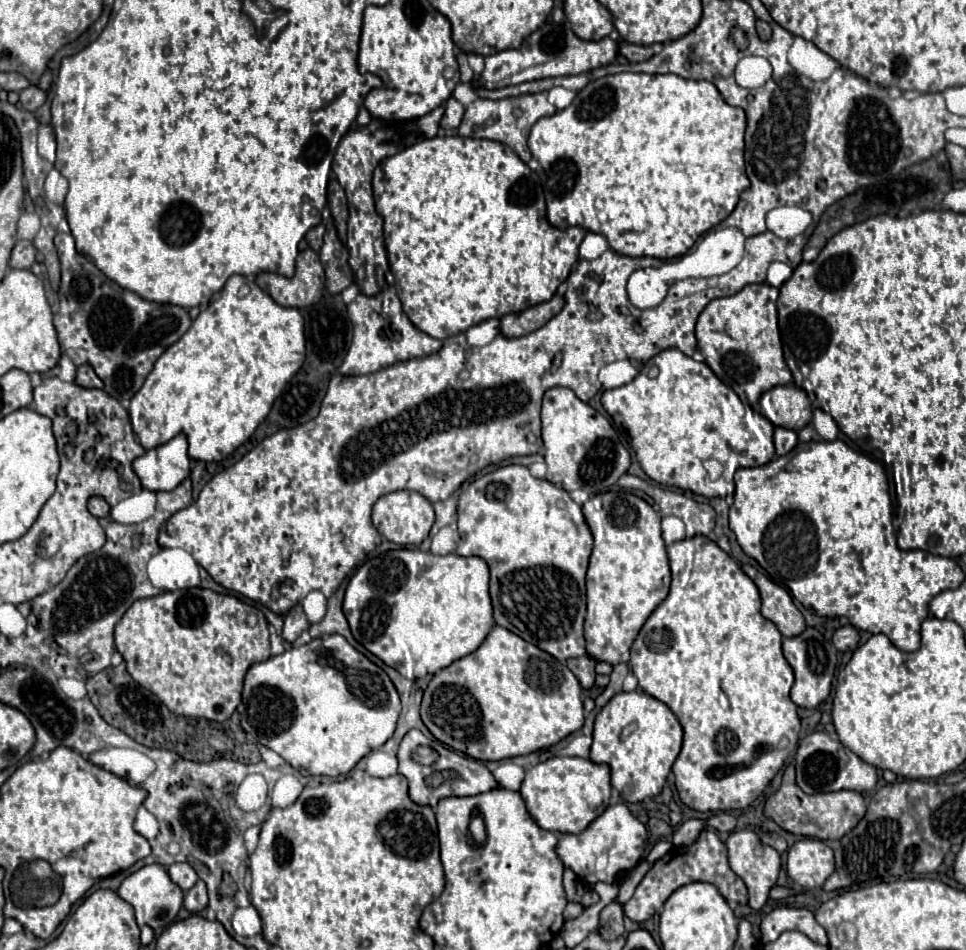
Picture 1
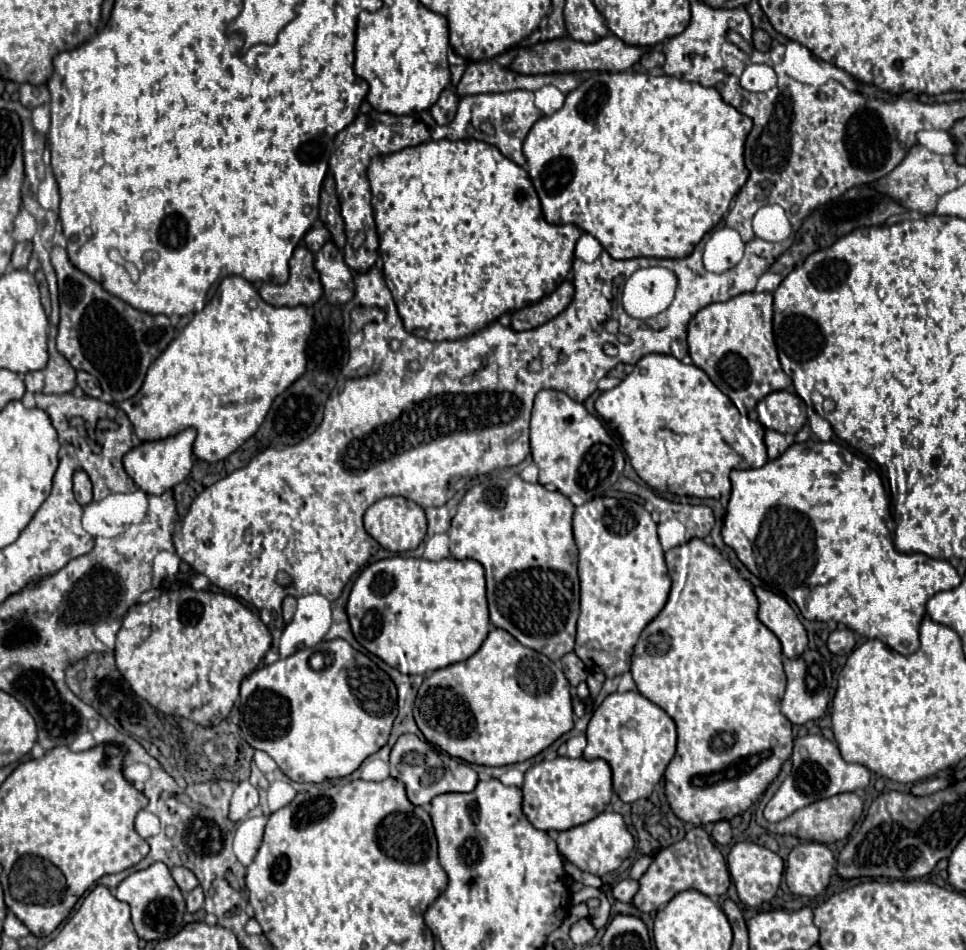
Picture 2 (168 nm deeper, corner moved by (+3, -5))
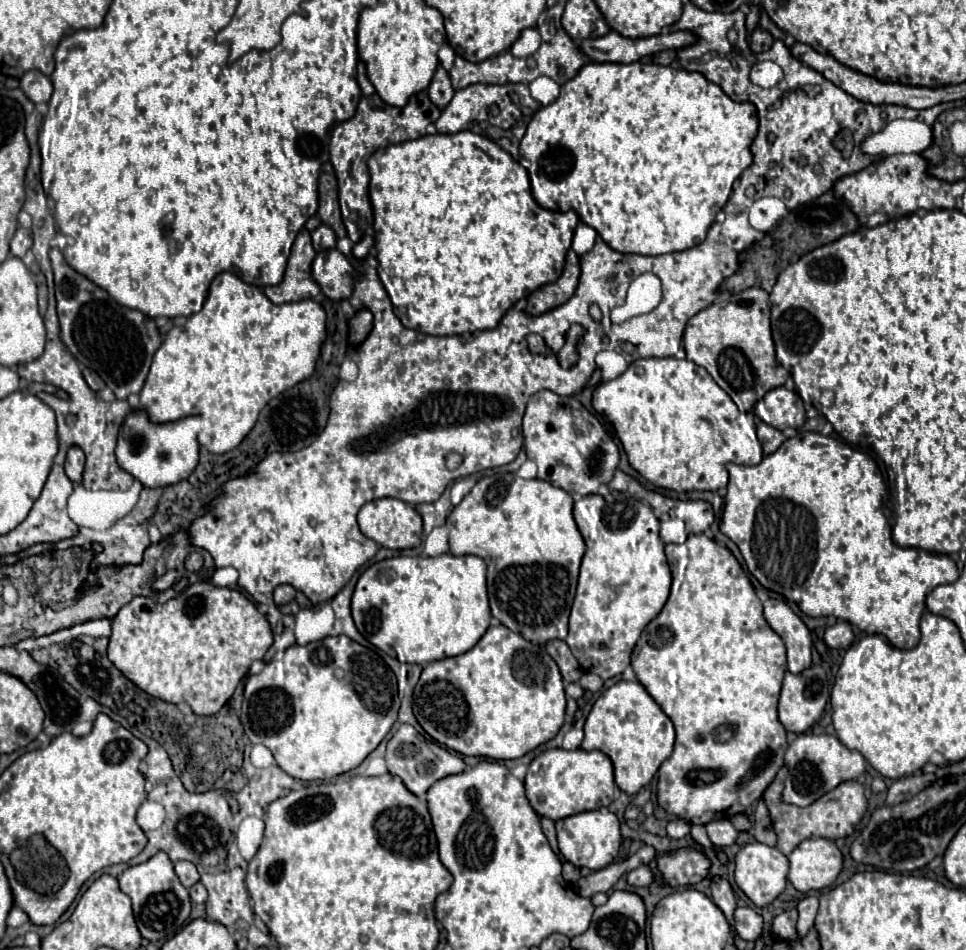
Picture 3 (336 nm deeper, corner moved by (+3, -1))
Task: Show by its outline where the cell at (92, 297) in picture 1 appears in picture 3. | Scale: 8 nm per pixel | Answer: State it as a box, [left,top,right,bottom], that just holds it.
[50,247,162,399]

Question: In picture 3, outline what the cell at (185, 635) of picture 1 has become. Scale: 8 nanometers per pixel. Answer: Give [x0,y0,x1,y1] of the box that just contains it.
[108,581,272,715]

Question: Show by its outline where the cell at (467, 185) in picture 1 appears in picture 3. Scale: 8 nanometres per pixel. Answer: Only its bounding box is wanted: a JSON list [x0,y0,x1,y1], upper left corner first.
[368,131,580,335]

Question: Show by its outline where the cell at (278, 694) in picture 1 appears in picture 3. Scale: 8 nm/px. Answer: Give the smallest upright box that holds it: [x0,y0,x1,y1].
[240,635,400,781]

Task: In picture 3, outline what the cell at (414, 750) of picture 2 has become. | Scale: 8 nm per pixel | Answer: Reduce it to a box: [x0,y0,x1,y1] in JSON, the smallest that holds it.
[386,725,466,802]

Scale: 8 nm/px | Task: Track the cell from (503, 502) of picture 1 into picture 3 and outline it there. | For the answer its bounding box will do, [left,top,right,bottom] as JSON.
[446,473,586,645]

